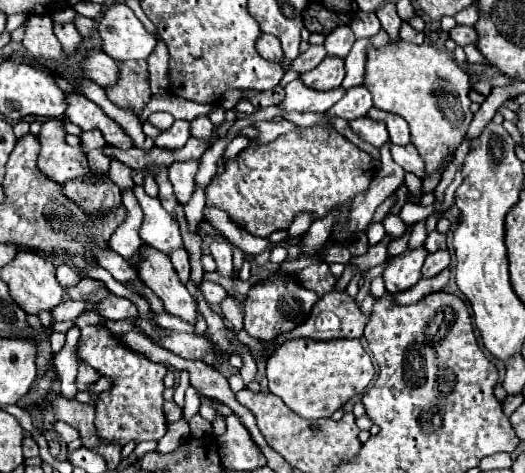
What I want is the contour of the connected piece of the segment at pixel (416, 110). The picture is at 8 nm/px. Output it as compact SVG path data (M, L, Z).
M389 43L381 49L367 51L367 65L365 65L365 87L373 97L373 105L377 109L401 115L411 129L411 143L417 147L423 163L425 163L425 177L443 169L447 159L455 155L457 147L465 141L469 123L473 113L469 111L469 75L463 67L459 67L447 51L439 51L431 43L413 45L413 43Z

